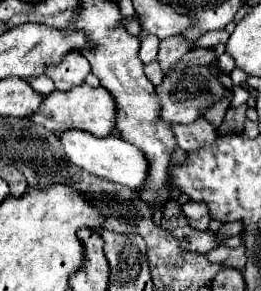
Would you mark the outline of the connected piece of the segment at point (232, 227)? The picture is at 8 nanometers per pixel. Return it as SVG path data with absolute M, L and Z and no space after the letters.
M240 221L224 223L224 225L222 225L222 229L218 231L218 237L226 239L226 237L232 237L232 235L237 235L241 233L242 230L243 230L243 225Z

